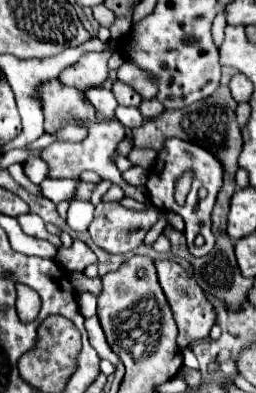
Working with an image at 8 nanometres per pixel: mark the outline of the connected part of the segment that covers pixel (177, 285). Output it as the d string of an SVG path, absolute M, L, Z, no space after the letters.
M170 259L156 261L156 269L158 269L158 281L160 281L160 285L168 297L168 303L174 311L174 319L178 323L178 331L180 331L178 333L178 347L184 349L184 347L192 345L192 341L208 339L210 329L216 323L216 309L206 299L202 289L196 285L194 277L190 277L176 261L170 261Z

